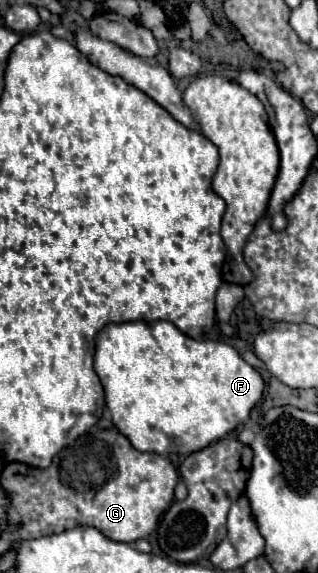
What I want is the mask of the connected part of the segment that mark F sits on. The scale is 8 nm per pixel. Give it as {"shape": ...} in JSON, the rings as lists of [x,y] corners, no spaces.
{"shape":[[[127,321],[127,323],[109,323],[109,325],[105,325],[95,335],[93,367],[95,367],[95,373],[101,379],[103,389],[105,389],[105,407],[111,411],[113,425],[119,429],[121,435],[125,435],[129,439],[131,447],[141,451],[141,453],[145,453],[145,451],[151,451],[151,453],[173,453],[173,445],[177,445],[179,453],[185,453],[185,455],[193,453],[193,451],[201,451],[201,447],[207,447],[209,443],[213,443],[217,439],[223,439],[225,435],[233,433],[237,429],[237,425],[243,423],[249,417],[249,411],[261,399],[263,387],[265,387],[261,375],[231,345],[225,345],[221,341],[209,341],[209,339],[205,339],[205,341],[191,339],[189,335],[181,333],[171,321],[153,321],[153,323],[147,323],[147,321]]]}

